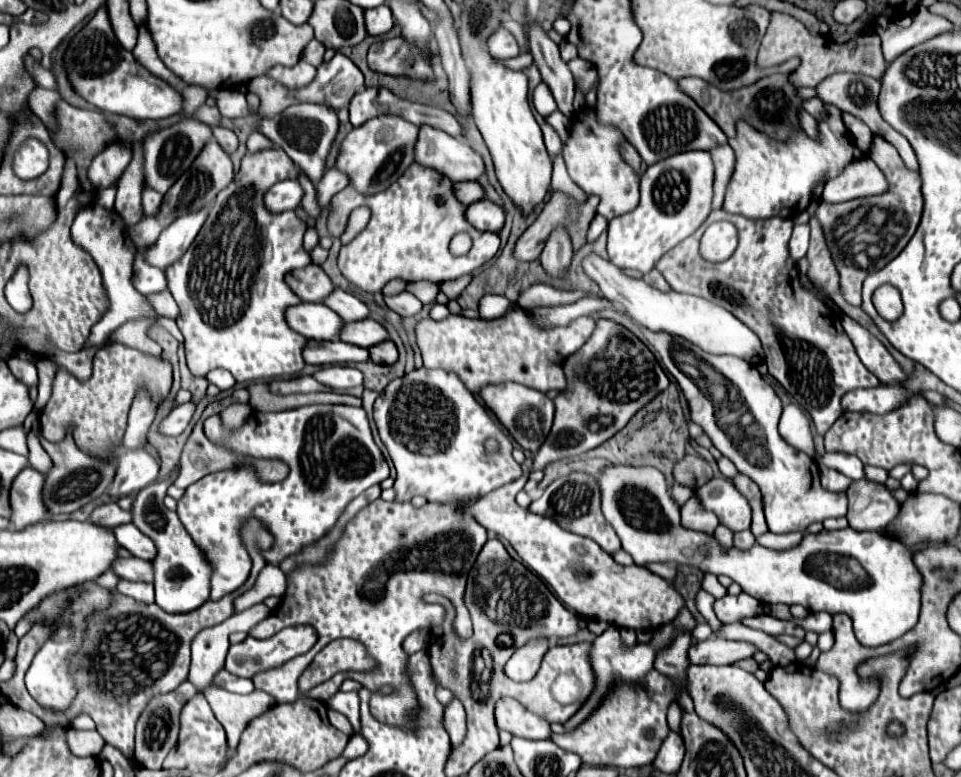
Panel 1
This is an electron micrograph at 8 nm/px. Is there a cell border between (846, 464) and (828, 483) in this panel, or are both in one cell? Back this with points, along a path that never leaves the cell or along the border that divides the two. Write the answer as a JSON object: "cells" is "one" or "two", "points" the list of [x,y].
{"cells":"two","points":[[820,467],[824,466],[835,469],[853,480]]}

